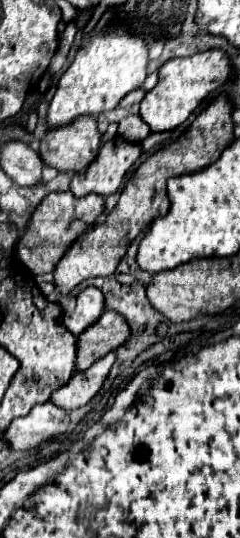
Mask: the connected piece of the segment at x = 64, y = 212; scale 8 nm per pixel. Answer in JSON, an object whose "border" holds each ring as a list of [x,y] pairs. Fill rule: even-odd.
{"border":[[[70,191],[66,193],[50,193],[34,211],[32,221],[28,225],[26,235],[20,237],[16,255],[20,263],[32,271],[34,275],[46,275],[52,273],[58,261],[66,255],[66,251],[74,245],[74,241],[90,231],[96,225],[96,219],[104,213],[104,197],[90,193],[82,199],[74,199]],[[42,231],[42,233],[40,233]],[[42,237],[42,239],[40,239]]]}

